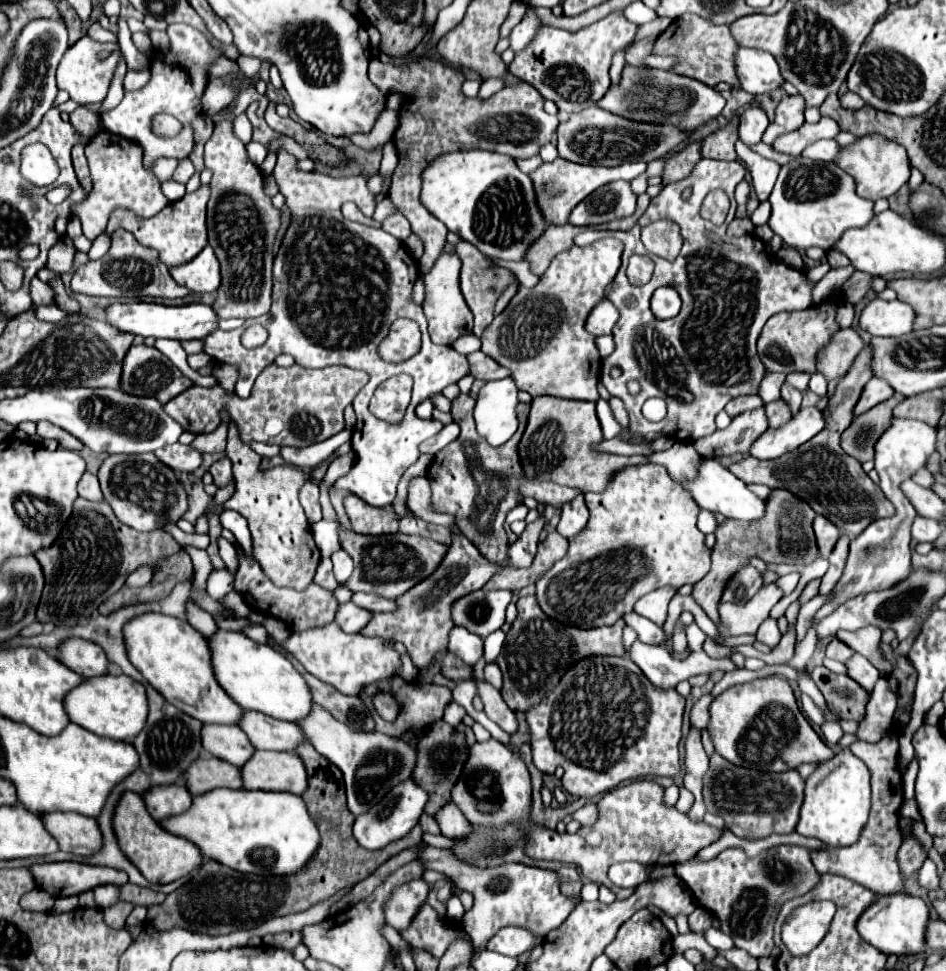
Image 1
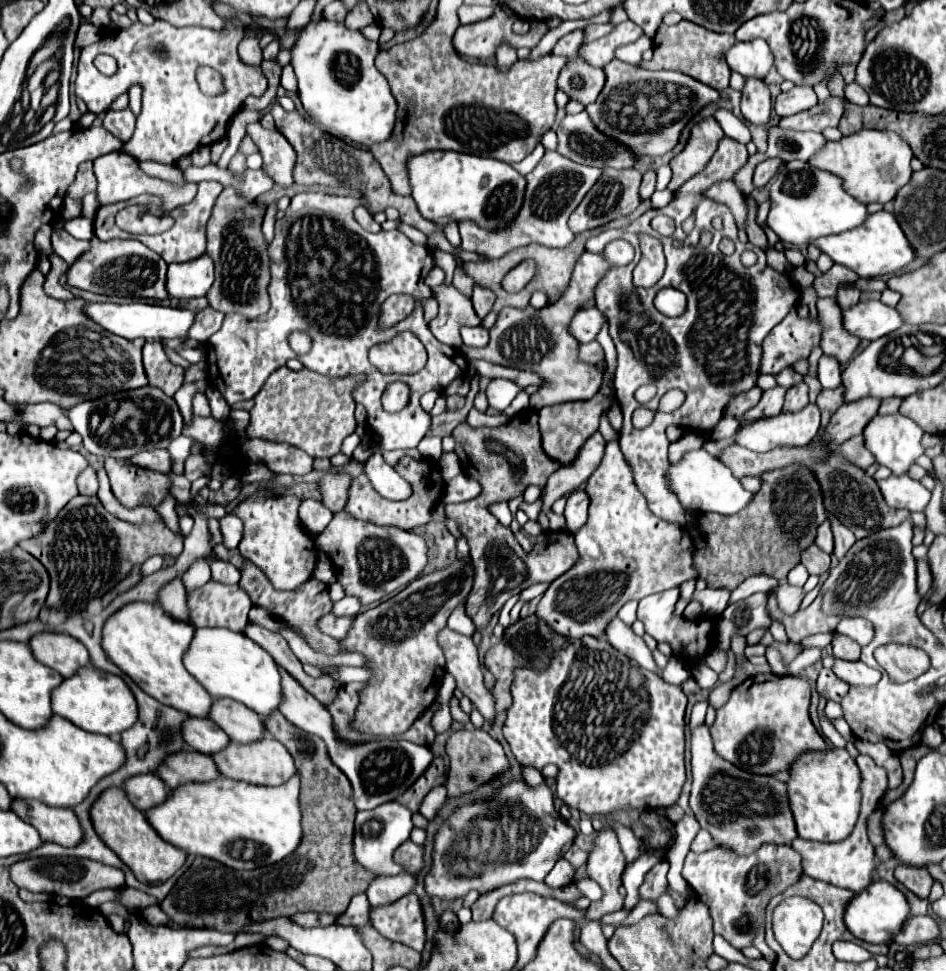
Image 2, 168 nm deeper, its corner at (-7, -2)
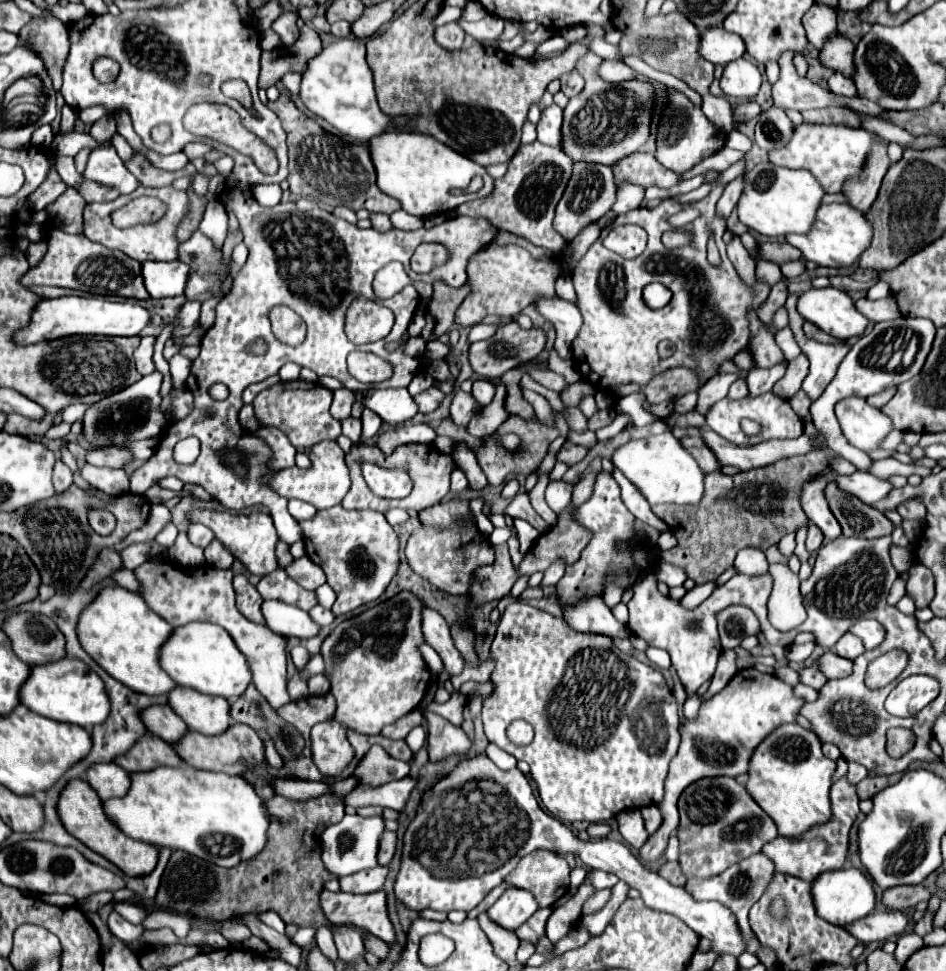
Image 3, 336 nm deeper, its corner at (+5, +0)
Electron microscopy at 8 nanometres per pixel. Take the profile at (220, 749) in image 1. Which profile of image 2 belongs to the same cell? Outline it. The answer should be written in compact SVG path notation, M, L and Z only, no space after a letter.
M190 718L186 728L182 728L182 734L186 744L202 754L216 754L230 744L226 732L222 732L222 728L218 728L212 720Z

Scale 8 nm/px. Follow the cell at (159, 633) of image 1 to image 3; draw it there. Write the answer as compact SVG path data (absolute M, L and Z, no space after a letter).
M104 586L98 596L80 612L76 634L90 658L112 678L118 678L118 682L130 686L134 692L168 694L176 686L158 664L160 646L172 634L172 626L154 614L154 610L142 602L140 594L120 586Z

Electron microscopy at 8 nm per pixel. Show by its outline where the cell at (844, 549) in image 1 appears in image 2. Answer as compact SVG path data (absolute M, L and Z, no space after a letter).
M830 520L832 522L832 532L834 532L834 558L842 560L842 556L846 556L846 552L854 546L856 536L842 524L838 524L838 520Z

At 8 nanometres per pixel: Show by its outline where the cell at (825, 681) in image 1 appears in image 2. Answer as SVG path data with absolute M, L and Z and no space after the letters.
M822 670L816 680L816 690L824 700L842 702L842 698L848 694L848 684L840 680L832 670Z

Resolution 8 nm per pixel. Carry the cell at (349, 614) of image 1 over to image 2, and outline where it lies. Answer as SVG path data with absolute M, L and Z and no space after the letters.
M326 614L322 618L322 632L326 632L328 636L332 636L336 640L344 640L348 636L348 630L352 628L352 622L354 622L352 616Z

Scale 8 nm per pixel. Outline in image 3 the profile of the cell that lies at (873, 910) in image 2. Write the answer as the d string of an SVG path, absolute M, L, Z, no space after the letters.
M840 868L840 870L830 870L826 874L820 874L810 884L810 894L812 894L818 916L836 926L846 926L850 922L856 922L858 918L864 918L866 914L872 912L874 902L876 902L872 884L856 868Z

